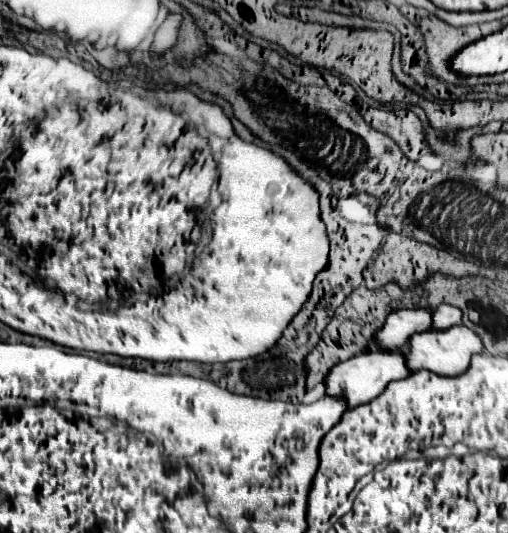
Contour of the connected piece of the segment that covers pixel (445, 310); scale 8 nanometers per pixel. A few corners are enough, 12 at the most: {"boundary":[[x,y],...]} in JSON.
{"boundary":[[449,304],[433,310],[433,330],[461,324],[461,310]]}

